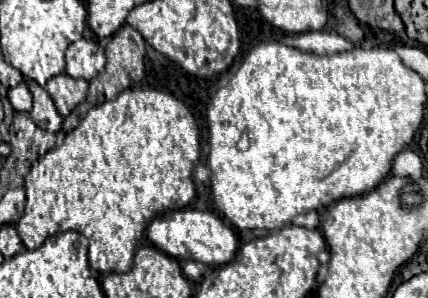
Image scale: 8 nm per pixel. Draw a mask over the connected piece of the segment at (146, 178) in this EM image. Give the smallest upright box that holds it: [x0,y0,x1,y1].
[17,88,199,272]

